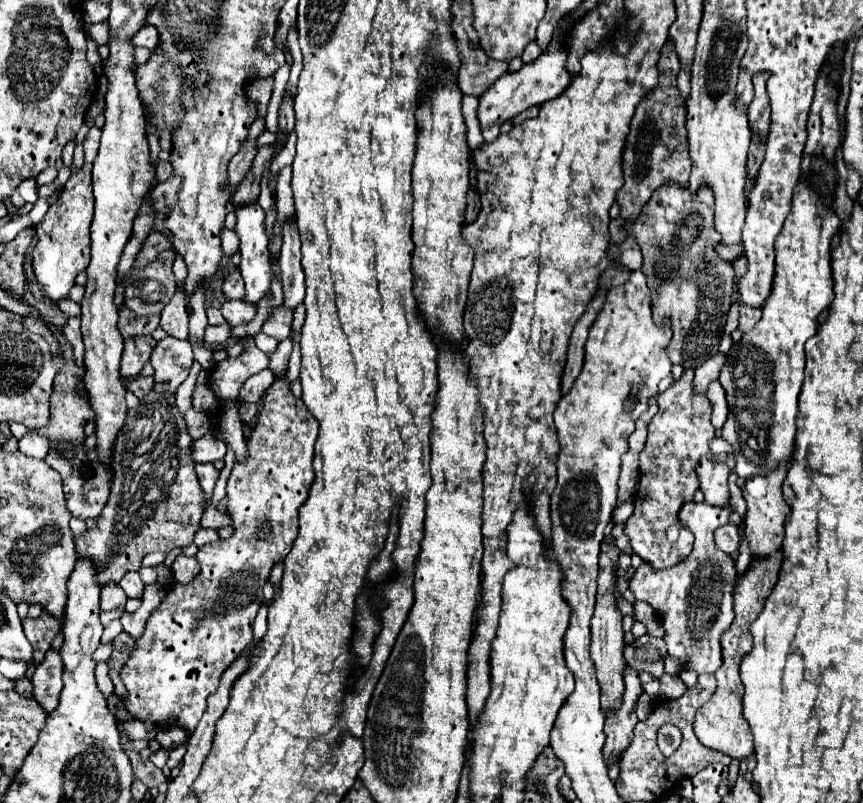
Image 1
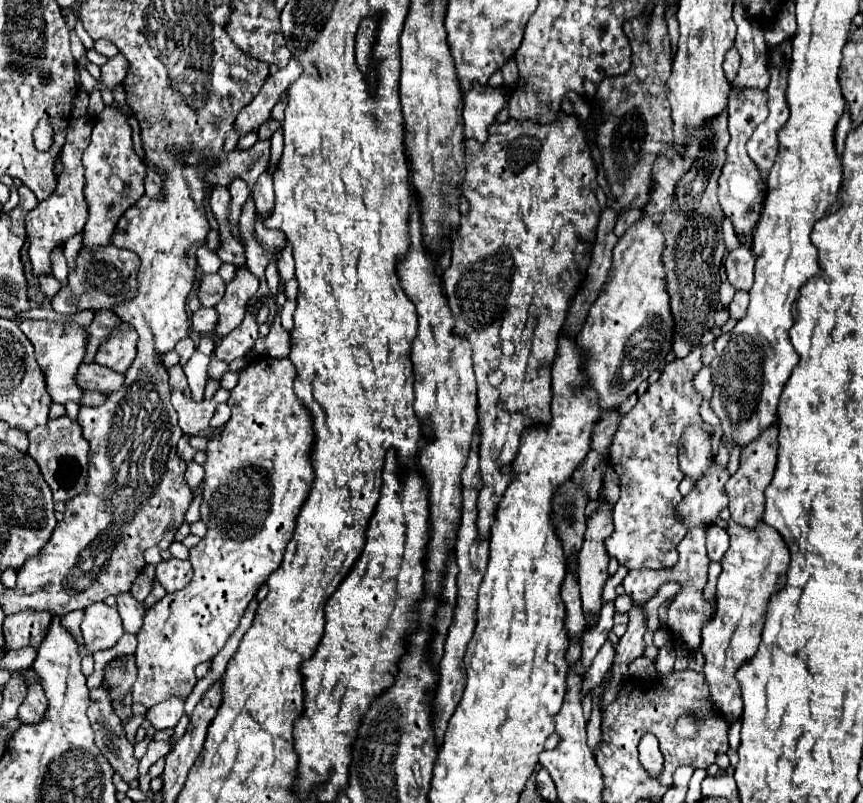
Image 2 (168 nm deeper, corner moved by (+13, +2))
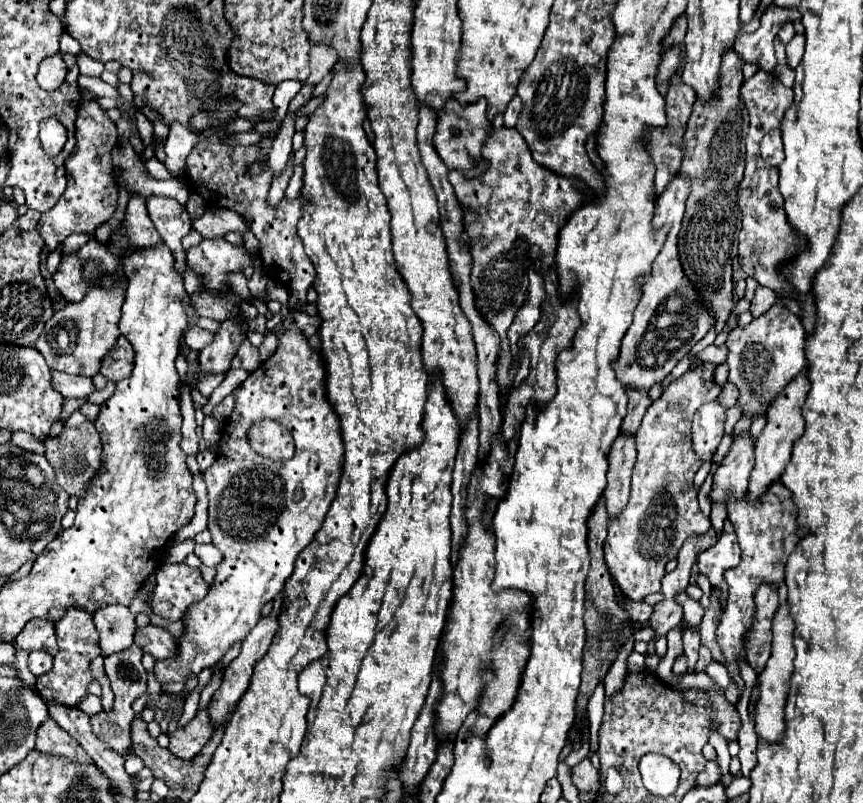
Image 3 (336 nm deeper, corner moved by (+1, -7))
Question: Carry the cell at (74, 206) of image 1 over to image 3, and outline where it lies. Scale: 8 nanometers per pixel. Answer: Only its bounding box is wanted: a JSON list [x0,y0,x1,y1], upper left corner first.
[38,102,118,252]

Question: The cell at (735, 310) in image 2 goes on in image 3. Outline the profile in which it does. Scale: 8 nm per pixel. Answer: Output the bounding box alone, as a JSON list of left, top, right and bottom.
[750,286,776,318]

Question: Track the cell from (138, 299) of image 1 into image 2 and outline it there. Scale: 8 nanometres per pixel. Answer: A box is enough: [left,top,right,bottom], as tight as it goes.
[52,245,140,313]

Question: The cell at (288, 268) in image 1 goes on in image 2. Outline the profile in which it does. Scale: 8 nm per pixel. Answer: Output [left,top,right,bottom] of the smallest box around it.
[252,171,274,219]

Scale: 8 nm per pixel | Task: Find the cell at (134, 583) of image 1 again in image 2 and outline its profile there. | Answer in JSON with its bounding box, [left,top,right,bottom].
[118,591,146,635]

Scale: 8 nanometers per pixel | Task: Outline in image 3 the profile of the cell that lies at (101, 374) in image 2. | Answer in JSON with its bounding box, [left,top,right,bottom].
[52,372,94,398]

